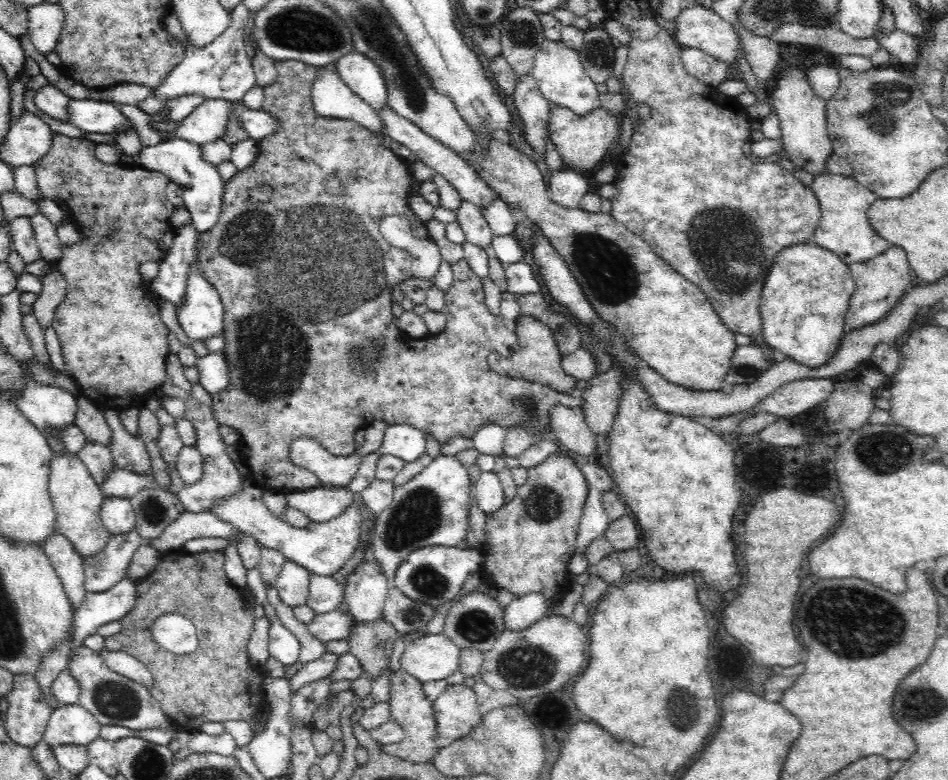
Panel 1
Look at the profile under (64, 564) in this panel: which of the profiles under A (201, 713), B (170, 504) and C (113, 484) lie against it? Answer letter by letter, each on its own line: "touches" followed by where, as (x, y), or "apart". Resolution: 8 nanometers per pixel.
A: apart
B: apart
C: apart

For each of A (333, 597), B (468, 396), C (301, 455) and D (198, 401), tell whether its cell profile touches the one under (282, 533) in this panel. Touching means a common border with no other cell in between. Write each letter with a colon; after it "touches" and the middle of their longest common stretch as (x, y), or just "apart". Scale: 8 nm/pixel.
A: touches (321, 575)
B: touches (255, 485)
C: apart
D: touches (229, 496)

